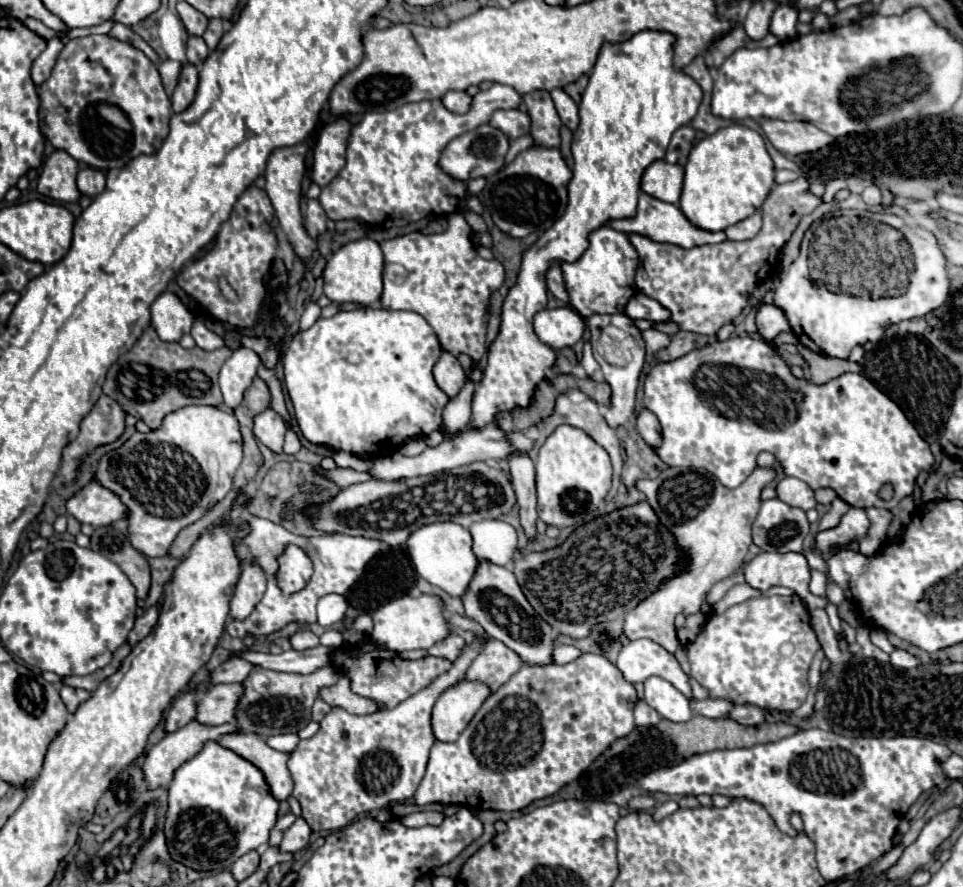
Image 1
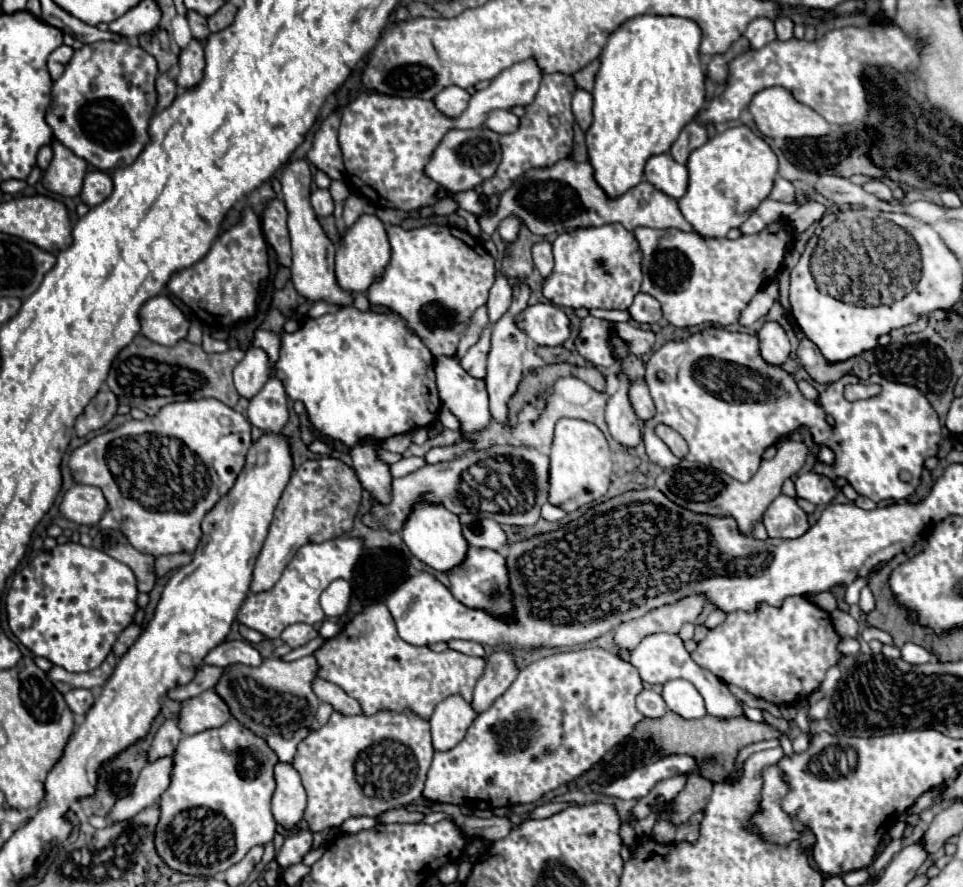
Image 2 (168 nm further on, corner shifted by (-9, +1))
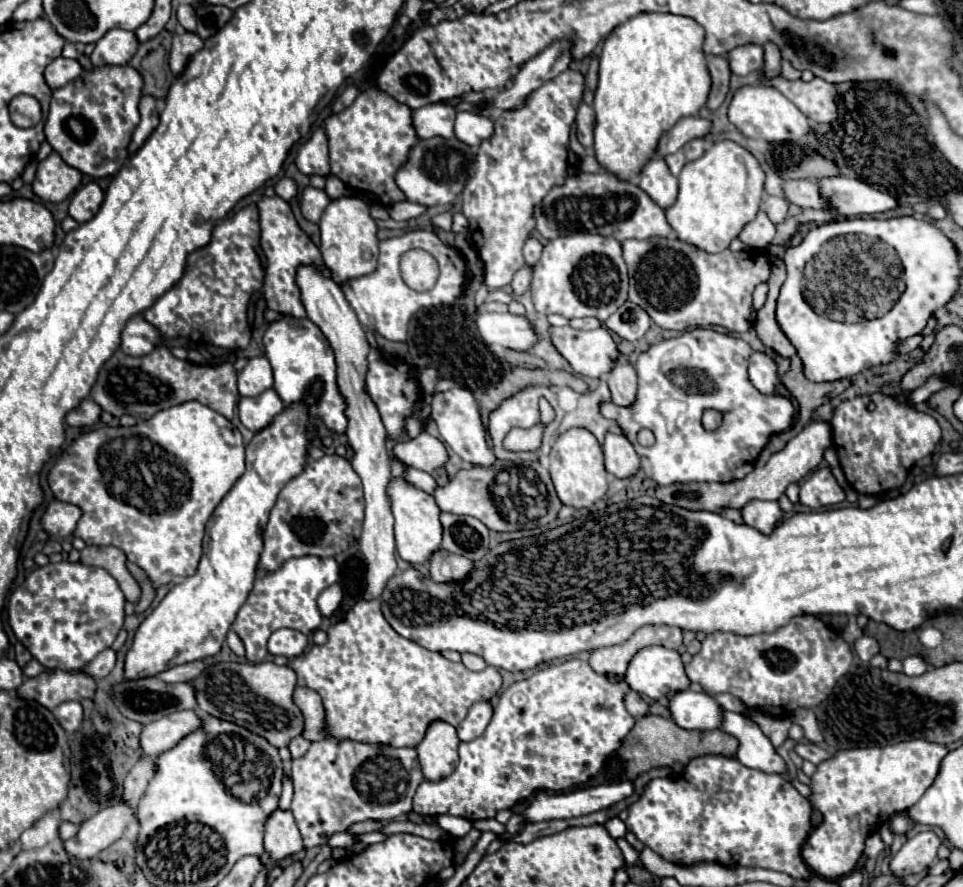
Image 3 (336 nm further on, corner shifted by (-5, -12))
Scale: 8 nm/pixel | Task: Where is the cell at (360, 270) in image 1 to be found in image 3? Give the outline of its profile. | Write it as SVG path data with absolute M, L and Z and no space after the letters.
M341 197L331 201L325 209L321 221L321 255L325 267L331 271L331 279L339 285L353 281L357 277L369 275L377 269L379 257L379 239L377 225L369 215L369 203L361 197Z

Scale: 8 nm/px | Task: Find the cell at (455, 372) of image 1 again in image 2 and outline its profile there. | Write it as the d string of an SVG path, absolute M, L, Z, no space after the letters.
M449 356L435 358L435 374L437 374L437 390L439 390L441 404L445 408L449 408L449 412L453 412L453 416L457 416L457 420L461 424L461 432L465 432L465 434L483 432L491 422L485 380L479 380L479 378L465 374L461 364Z

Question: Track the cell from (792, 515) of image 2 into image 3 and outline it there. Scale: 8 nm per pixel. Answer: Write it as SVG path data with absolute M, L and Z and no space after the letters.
M751 501L745 509L741 509L741 515L749 527L761 531L763 535L771 535L783 519L783 511L777 501Z

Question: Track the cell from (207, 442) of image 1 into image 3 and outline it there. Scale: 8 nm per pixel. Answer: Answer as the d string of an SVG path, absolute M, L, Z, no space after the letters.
M189 401L189 405L177 405L177 409L163 409L161 413L155 413L151 419L137 423L135 427L103 427L103 429L95 429L91 433L77 437L73 441L73 445L61 453L61 457L57 459L57 463L51 469L47 479L49 479L51 491L55 493L55 497L59 501L67 501L67 503L81 507L83 515L75 529L77 537L81 537L87 545L113 545L113 547L121 549L131 563L139 565L149 575L149 579L153 581L155 587L161 587L161 585L167 585L169 581L173 581L175 577L189 577L197 571L205 523L209 521L213 509L219 505L219 501L225 497L225 493L243 475L243 471L245 471L245 445L243 445L243 437L241 437L239 429L229 419L221 417L221 413L209 409L207 405L201 405L199 401Z

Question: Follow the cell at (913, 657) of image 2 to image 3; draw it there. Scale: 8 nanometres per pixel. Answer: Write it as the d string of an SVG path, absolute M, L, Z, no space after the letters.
M907 657L903 661L903 673L905 675L921 675L927 671L927 665L921 657Z

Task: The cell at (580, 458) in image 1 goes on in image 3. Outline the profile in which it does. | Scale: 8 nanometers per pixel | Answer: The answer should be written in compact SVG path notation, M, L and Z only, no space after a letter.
M569 429L561 433L549 453L549 459L549 473L563 505L569 505L573 509L585 509L607 493L607 471L603 465L603 451L593 433L589 433L587 429Z

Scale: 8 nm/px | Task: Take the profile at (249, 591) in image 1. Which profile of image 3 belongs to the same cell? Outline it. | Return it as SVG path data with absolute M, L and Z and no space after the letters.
M325 455L309 461L301 475L291 479L277 497L271 509L267 529L263 533L265 549L259 559L259 575L275 573L287 559L301 555L335 557L357 543L357 523L361 535L363 523L363 493L361 479L347 459L339 455Z

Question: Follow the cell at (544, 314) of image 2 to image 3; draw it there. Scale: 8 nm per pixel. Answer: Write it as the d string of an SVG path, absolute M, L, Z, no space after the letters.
M479 313L479 335L489 345L501 345L513 351L533 351L539 343L539 333L523 315L511 313Z

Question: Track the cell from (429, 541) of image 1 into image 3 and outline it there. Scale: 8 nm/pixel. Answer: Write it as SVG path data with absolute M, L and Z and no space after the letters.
M393 479L389 483L389 497L391 497L391 511L395 517L395 541L397 553L411 565L427 565L431 555L441 549L441 533L443 525L439 521L439 509L433 497L425 491L415 489L405 479Z

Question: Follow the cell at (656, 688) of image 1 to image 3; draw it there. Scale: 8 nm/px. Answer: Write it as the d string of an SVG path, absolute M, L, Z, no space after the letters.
M679 691L671 697L667 709L681 729L707 731L721 725L721 707L707 693Z

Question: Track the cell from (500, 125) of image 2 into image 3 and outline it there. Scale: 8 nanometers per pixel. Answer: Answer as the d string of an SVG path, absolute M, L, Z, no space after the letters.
M461 111L457 115L455 137L459 141L465 141L471 147L479 147L481 141L485 141L485 139L489 139L493 135L493 129L495 129L495 125L493 125L493 121L489 117Z

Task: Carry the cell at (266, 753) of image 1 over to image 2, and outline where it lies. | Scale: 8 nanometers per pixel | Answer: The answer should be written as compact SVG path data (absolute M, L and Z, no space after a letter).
M279 762L275 766L275 794L271 802L271 812L277 824L285 830L293 830L301 820L307 806L307 796L297 770L289 764Z

